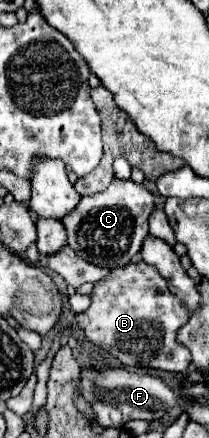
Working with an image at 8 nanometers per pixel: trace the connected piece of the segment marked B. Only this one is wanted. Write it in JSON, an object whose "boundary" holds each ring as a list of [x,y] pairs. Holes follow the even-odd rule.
{"boundary":[[[130,262],[124,268],[112,270],[106,278],[96,282],[92,290],[92,304],[86,312],[78,314],[78,324],[88,336],[90,342],[96,346],[108,350],[114,354],[124,366],[146,366],[146,368],[160,368],[168,372],[184,372],[190,366],[190,352],[184,346],[176,344],[176,330],[186,324],[191,317],[191,313],[181,300],[171,292],[166,292],[168,282],[156,272],[156,268],[148,266],[146,262]],[[156,290],[162,290],[160,296],[156,296]]]}

